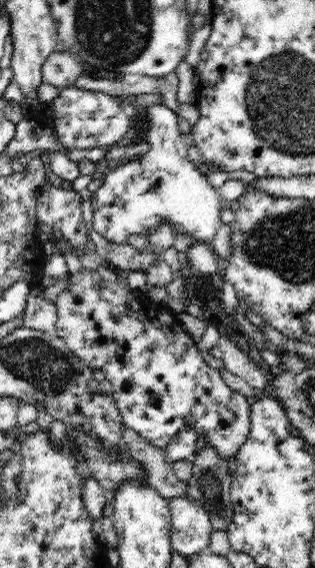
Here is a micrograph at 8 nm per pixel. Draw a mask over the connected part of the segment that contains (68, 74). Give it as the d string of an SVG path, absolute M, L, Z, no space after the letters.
M56 50L41 64L42 80L57 88L72 87L76 78L84 73L82 69L82 63L69 51Z

